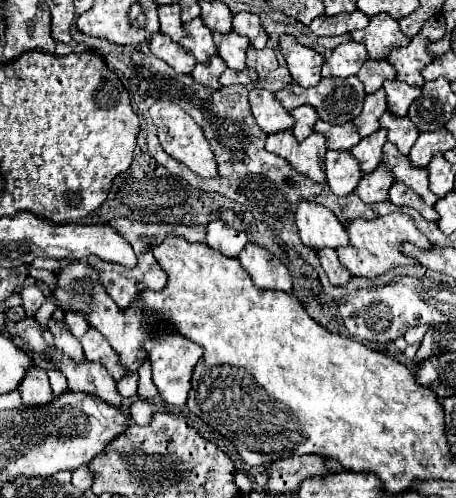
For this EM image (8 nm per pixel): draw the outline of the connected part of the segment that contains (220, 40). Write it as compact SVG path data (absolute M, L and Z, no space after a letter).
M236 31L230 33L214 33L214 43L218 49L218 55L228 63L230 69L242 71L246 67L246 49L248 49L248 37L238 35Z

